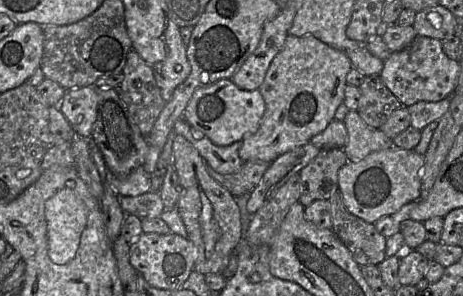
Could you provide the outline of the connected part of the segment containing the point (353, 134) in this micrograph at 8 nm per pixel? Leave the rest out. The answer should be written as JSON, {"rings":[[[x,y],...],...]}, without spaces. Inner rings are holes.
{"rings":[[[350,110],[343,120],[348,139],[343,150],[348,161],[362,160],[374,151],[388,149],[393,145],[390,139],[379,128],[368,126],[355,110]]]}

